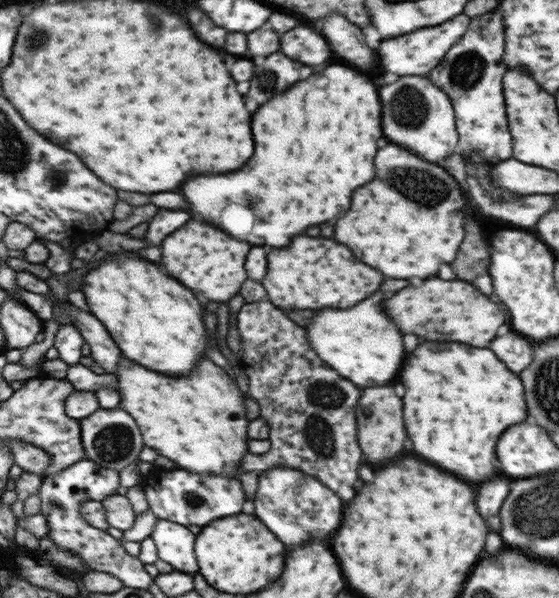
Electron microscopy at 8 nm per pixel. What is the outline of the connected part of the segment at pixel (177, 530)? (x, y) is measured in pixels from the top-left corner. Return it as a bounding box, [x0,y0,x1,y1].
[149,519,196,574]

